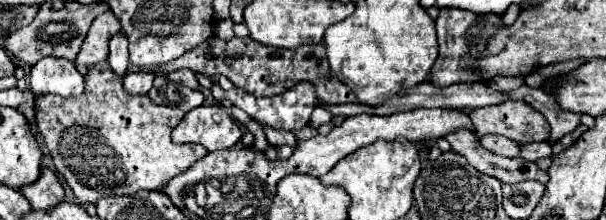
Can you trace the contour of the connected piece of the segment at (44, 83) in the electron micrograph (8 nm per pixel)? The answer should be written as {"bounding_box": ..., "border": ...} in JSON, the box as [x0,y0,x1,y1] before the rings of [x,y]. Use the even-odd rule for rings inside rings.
{"bounding_box":[30,57,84,97],"border":[[[44,57],[32,65],[30,85],[34,93],[52,93],[60,97],[78,97],[84,91],[84,77],[72,61],[60,57]]]}

